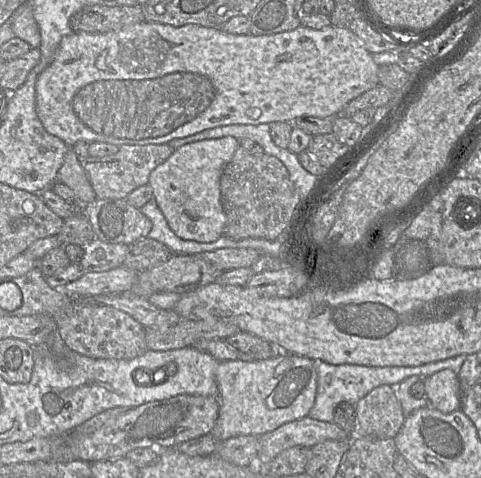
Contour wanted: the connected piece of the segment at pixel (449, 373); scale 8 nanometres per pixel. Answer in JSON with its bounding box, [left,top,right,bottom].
[424,369,461,414]

